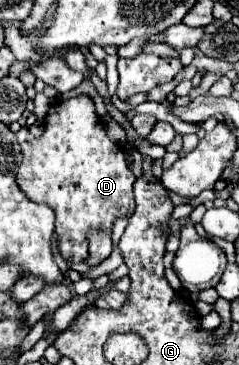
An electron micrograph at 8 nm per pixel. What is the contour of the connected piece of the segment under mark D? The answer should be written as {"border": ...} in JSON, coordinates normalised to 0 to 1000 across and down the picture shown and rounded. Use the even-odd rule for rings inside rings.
{"border":[[[364,258],[305,263],[272,279],[230,279],[188,326],[188,362],[172,378],[146,378],[96,345],[71,362],[71,389],[88,395],[88,460],[71,466],[71,510],[96,532],[138,553],[197,559],[230,586],[230,641],[247,647],[247,690],[280,723],[356,718],[372,707],[364,690],[364,630],[372,625],[464,625],[498,592],[540,592],[565,575],[556,504],[565,477],[548,471],[523,416],[506,400],[464,389],[439,367],[423,323],[397,312],[389,274]]]}

